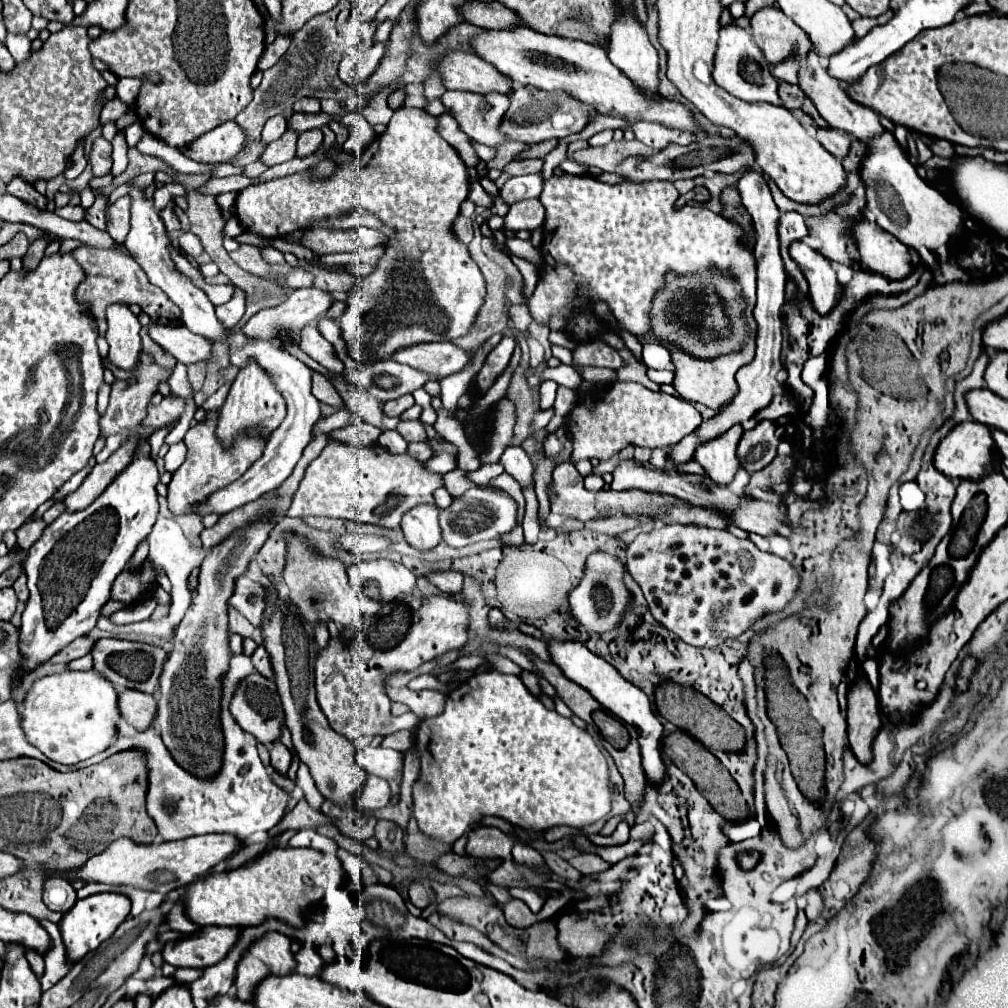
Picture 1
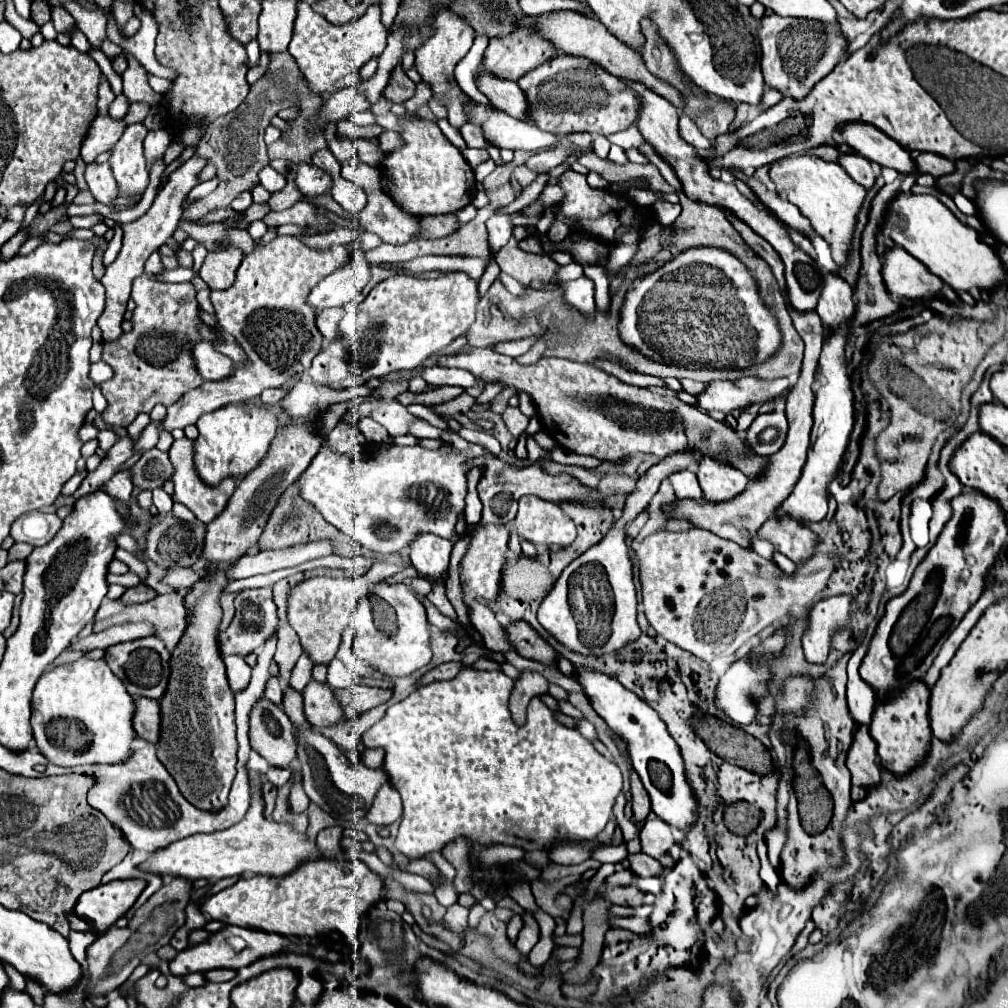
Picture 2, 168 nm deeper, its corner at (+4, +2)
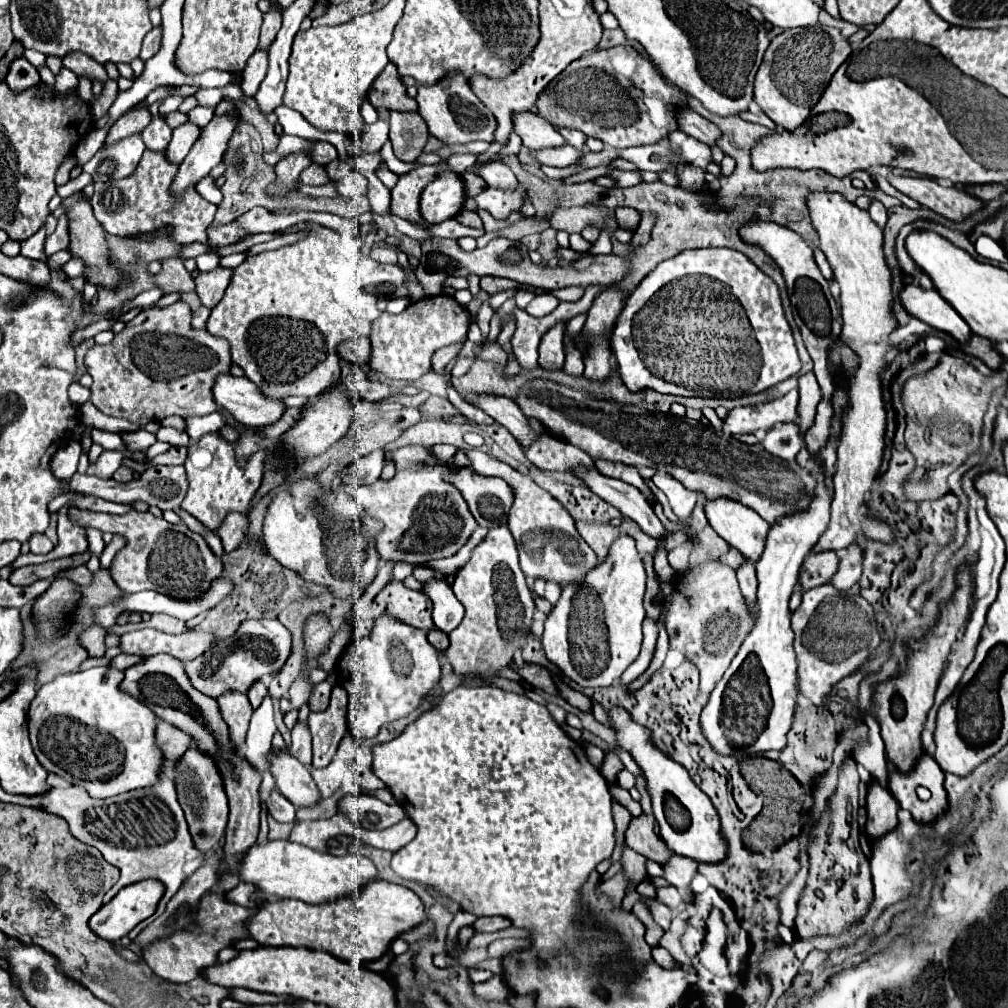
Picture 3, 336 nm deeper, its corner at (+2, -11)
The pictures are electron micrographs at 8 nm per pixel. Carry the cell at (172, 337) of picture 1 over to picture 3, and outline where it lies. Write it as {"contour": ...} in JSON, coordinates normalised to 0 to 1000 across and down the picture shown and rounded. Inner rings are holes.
{"contour":[[[217,370],[213,374],[211,394],[215,404],[227,408],[237,420],[249,424],[273,420],[283,408],[279,398],[263,396],[251,378],[229,370]]]}

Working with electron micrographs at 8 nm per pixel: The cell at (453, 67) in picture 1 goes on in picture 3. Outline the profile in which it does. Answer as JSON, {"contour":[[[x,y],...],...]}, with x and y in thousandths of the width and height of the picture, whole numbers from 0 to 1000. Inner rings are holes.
{"contour":[[[515,110],[509,114],[509,130],[525,148],[555,146],[561,142],[557,132],[547,122],[527,110]]]}

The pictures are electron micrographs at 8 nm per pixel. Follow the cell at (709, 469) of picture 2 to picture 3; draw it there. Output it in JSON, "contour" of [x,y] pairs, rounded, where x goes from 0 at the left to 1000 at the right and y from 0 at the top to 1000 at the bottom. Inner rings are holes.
{"contour":[[[723,493],[701,495],[699,511],[711,531],[715,531],[725,543],[733,545],[737,553],[745,557],[755,553],[763,519],[755,515],[745,503]]]}

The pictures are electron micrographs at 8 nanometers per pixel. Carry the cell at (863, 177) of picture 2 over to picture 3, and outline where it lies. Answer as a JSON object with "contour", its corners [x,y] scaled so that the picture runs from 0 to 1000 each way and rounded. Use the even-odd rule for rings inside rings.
{"contour":[[[864,197],[864,201],[862,201],[862,213],[864,213],[864,217],[868,217],[868,221],[870,221],[872,225],[876,225],[878,219],[880,219],[880,207],[878,207],[878,203],[876,203],[874,199],[870,199],[870,197]]]}

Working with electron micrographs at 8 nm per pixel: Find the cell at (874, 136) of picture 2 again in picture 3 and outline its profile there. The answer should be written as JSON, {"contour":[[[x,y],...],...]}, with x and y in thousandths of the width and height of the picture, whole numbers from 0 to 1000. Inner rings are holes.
{"contour":[[[882,168],[880,180],[900,195],[912,199],[914,203],[922,205],[924,209],[943,217],[943,219],[953,219],[961,215],[967,207],[971,207],[975,201],[957,191],[955,188],[949,186],[934,186],[928,178],[922,176],[896,176],[886,172]]]}

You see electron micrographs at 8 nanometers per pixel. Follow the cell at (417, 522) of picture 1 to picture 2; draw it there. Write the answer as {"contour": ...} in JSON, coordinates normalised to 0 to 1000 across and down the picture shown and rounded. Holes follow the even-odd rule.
{"contour":[[[416,530],[416,534],[406,542],[408,560],[422,575],[441,579],[447,546],[449,540],[445,536],[430,530]]]}

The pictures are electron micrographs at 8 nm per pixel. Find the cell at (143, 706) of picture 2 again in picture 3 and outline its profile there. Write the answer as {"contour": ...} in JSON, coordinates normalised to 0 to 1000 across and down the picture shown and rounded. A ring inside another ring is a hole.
{"contour":[[[158,715],[154,733],[156,733],[156,741],[160,743],[162,751],[168,755],[176,755],[184,747],[184,741],[188,741],[189,731],[184,725],[180,725],[164,715]]]}

